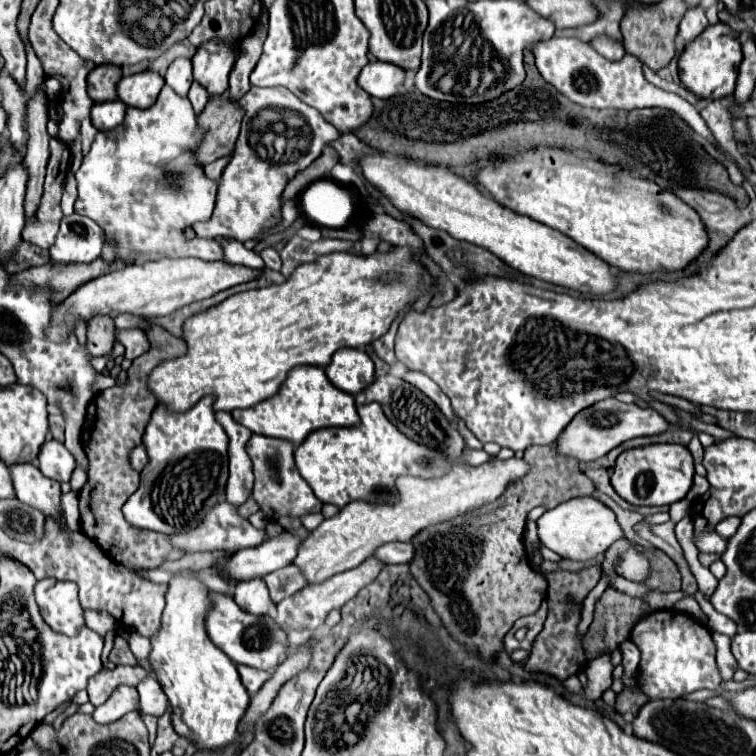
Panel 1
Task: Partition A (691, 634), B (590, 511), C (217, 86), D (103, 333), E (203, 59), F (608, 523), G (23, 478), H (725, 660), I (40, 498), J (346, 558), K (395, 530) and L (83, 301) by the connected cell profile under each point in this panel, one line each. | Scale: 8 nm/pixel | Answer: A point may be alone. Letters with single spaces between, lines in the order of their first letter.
A
B F
C E
D
G I
H
J K
L

